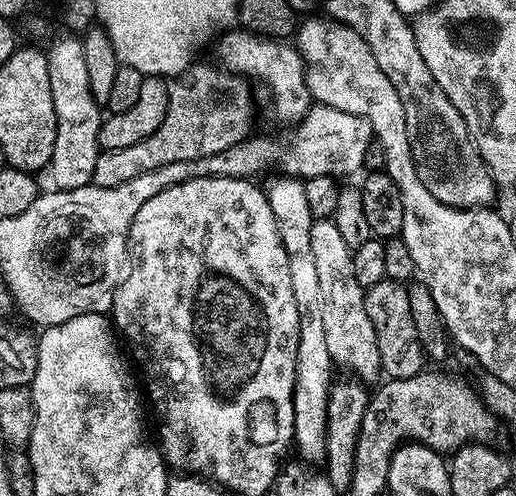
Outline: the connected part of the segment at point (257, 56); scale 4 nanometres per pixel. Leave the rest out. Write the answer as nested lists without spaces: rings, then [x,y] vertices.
[[[235,29],[224,34],[220,41],[219,53],[202,51],[186,61],[186,68],[181,73],[174,74],[167,83],[168,109],[167,113],[173,113],[173,87],[181,85],[181,76],[189,77],[197,69],[213,69],[213,73],[221,73],[221,77],[233,77],[233,81],[241,81],[241,85],[254,86],[255,76],[267,81],[267,85],[273,95],[273,103],[276,113],[285,121],[293,123],[301,120],[306,111],[311,107],[309,88],[306,85],[305,64],[300,50],[296,46],[282,40],[254,35],[244,29]]]

